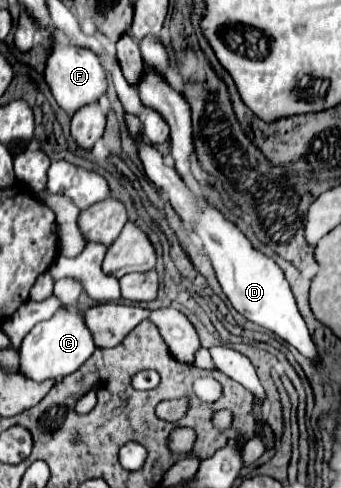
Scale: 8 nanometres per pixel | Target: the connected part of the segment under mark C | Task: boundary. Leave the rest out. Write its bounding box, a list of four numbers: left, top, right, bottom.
[19,309,95,381]

